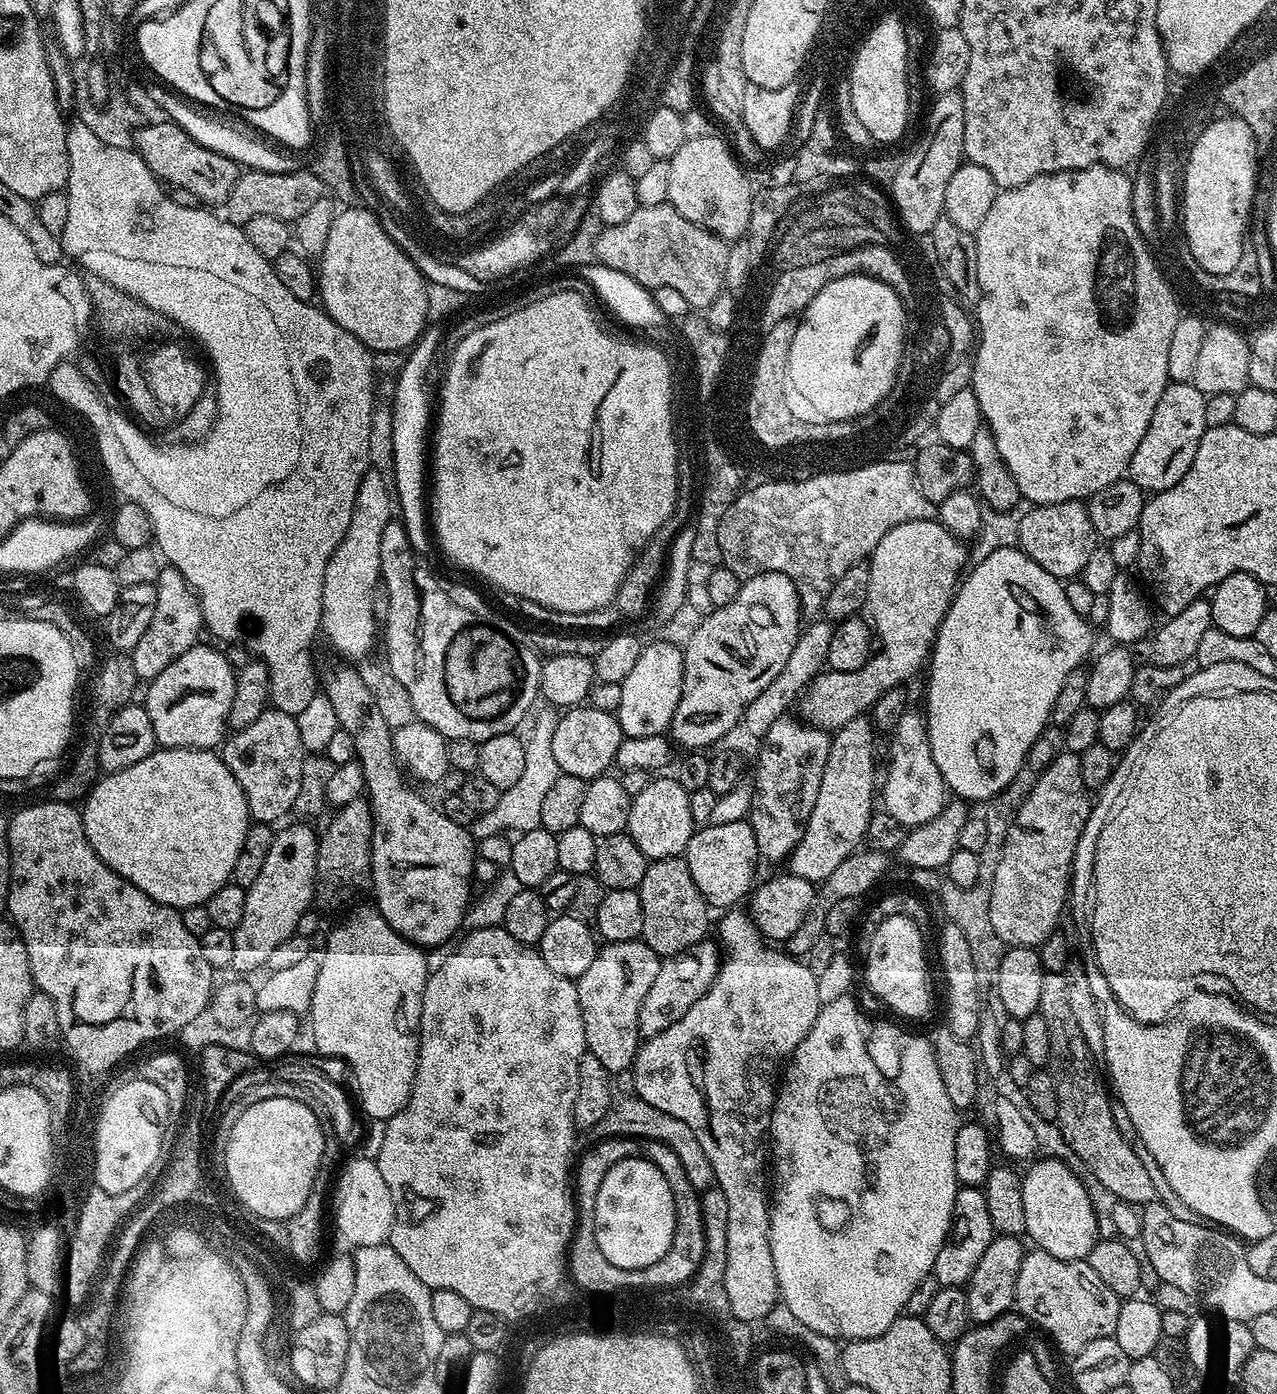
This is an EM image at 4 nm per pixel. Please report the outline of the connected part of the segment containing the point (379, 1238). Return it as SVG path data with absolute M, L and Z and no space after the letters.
M361 1157L348 1158L343 1163L336 1182L336 1226L340 1232L339 1249L344 1252L387 1243L395 1220L393 1199L389 1188L384 1185L375 1159Z

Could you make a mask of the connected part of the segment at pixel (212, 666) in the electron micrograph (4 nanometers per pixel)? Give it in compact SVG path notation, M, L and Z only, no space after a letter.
M204 642L196 643L186 650L186 654L174 658L174 662L147 685L148 697L142 700L150 714L150 726L154 726L157 745L162 748L215 749L226 736L236 674L237 669L226 662L223 651L219 647L207 648Z

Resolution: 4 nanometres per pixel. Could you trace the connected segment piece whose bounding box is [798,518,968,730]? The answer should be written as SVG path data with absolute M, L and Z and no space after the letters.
M933 518L902 522L902 526L891 528L882 537L882 542L874 546L866 561L870 570L866 608L876 615L878 650L873 651L862 670L820 672L805 688L798 704L799 715L807 723L825 730L846 726L850 718L871 713L886 690L899 684L907 685L911 676L919 672L921 675L922 669L929 663L940 623L956 595L958 577L965 571L968 552L964 544L961 537L939 519Z

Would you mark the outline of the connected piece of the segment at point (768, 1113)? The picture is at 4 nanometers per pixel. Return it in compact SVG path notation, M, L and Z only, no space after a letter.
M728 910L723 913L720 920L720 936L718 943L726 953L723 957L718 974L706 994L686 1010L686 1014L674 1026L662 1030L662 1034L649 1036L641 1043L636 1050L636 1059L632 1062L630 1077L635 1095L644 1099L666 1114L673 1115L674 1118L680 1118L690 1129L694 1130L698 1140L702 1144L706 1157L713 1166L713 1172L716 1175L715 1187L720 1188L726 1196L726 1203L729 1206L728 1214L728 1257L726 1258L725 1286L726 1295L729 1298L731 1306L731 1315L740 1319L740 1322L760 1322L770 1314L770 1310L776 1307L781 1299L780 1283L776 1277L776 1267L774 1266L774 1254L770 1248L770 1238L768 1237L768 1217L770 1215L770 1176L764 1173L764 1156L766 1160L766 1137L769 1135L772 1126L772 1108L776 1104L776 1094L778 1091L778 1077L782 1072L782 1065L791 1057L792 1051L810 1034L810 1026L818 1018L822 1007L818 998L818 982L816 973L808 969L807 963L803 959L789 955L787 951L781 950L775 943L764 939L762 933L756 931L756 923L752 920L747 911L736 912L740 910Z

